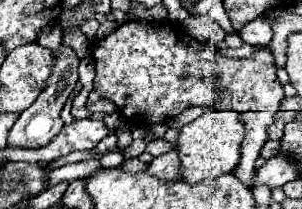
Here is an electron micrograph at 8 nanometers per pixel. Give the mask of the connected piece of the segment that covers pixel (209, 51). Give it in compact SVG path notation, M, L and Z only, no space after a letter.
M130 20L94 44L94 82L100 86L100 94L112 100L126 122L134 126L168 122L188 107L212 107L217 101L218 110L244 112L246 138L242 142L242 158L234 174L250 186L250 178L254 178L256 170L254 162L268 140L268 126L284 100L284 88L276 76L276 62L268 52L270 50L260 50L256 56L244 60L226 58L214 44L198 42L174 24Z

